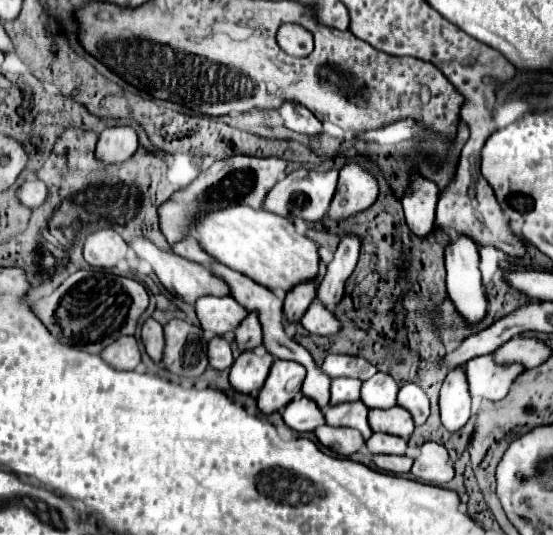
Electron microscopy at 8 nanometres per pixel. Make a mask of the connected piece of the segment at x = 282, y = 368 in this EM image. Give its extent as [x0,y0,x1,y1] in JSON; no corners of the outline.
[258,361,306,415]

